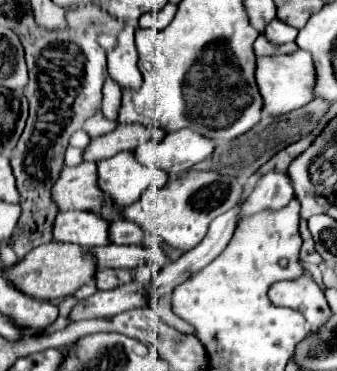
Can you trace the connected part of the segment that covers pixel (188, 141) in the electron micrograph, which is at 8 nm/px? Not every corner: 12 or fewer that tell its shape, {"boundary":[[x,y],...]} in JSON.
{"boundary":[[190,128],[140,144],[142,164],[180,176],[216,150]]}

